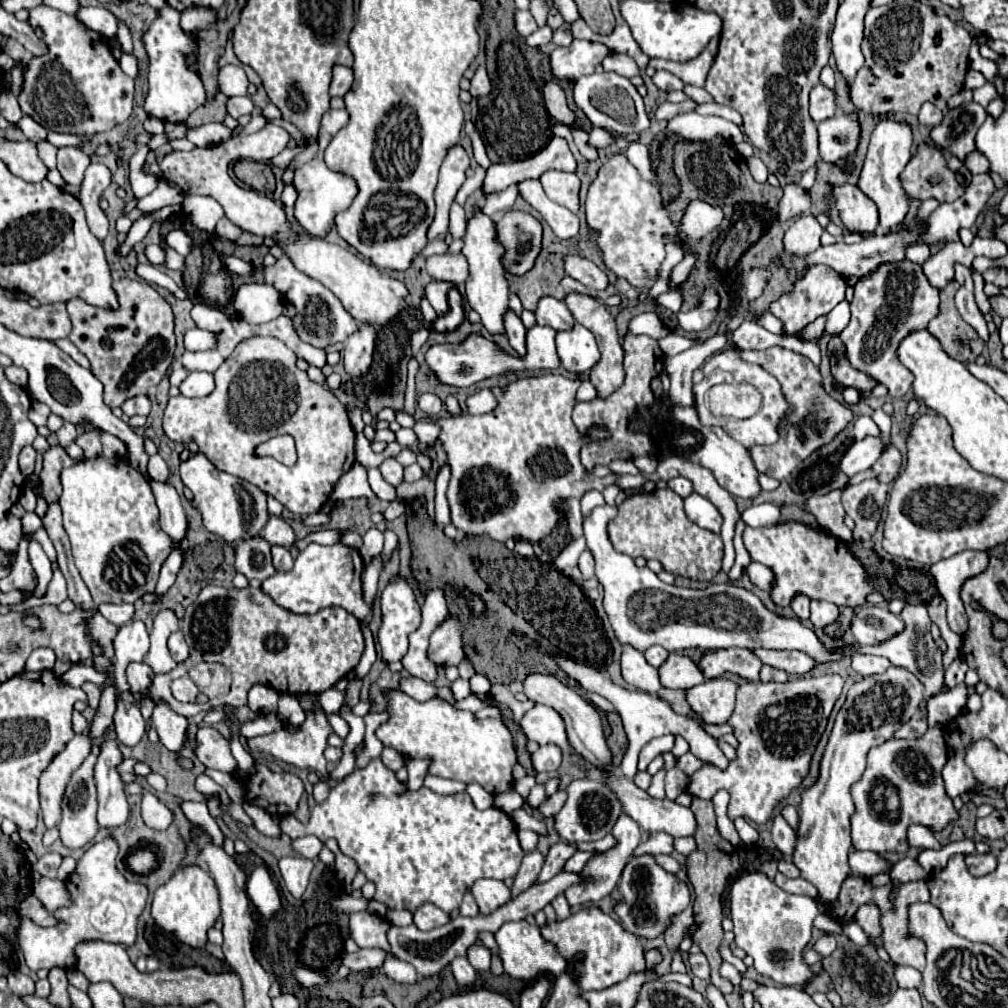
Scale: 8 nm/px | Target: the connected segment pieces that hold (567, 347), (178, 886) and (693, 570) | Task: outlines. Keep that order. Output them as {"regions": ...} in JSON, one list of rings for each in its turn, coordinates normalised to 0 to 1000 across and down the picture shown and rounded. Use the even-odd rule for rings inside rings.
{"regions":[[[[570,320],[564,328],[553,328],[551,338],[557,362],[566,370],[584,370],[586,362],[594,356],[588,330],[574,320]]],[[[184,858],[162,880],[154,884],[150,910],[162,924],[174,926],[180,936],[186,936],[189,939],[201,939],[201,930],[205,930],[205,922],[211,920],[217,912],[217,888],[213,874],[203,862],[195,858]]],[[[650,485],[646,489],[632,489],[614,501],[614,509],[604,517],[604,537],[614,549],[624,553],[652,555],[660,566],[668,570],[703,576],[713,564],[717,555],[717,537],[713,531],[693,525],[682,511],[678,495],[666,485]]]]}

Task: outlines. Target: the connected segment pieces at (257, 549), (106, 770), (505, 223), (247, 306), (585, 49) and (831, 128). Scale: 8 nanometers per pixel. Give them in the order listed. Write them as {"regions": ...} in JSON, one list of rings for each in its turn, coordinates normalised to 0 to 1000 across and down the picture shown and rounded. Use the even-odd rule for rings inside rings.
{"regions":[[[[261,533],[239,535],[233,541],[233,566],[241,568],[247,576],[263,576],[273,568],[269,559],[269,543]]],[[[104,735],[100,739],[100,749],[94,759],[94,777],[96,777],[96,816],[104,822],[120,820],[128,811],[128,799],[122,787],[122,775],[114,765],[116,757],[120,757],[122,749],[114,735]]],[[[503,209],[493,219],[495,237],[501,243],[499,263],[511,273],[527,267],[537,247],[537,221],[519,209]]],[[[243,281],[231,295],[233,309],[245,320],[265,320],[281,311],[279,291],[265,281]]],[[[568,39],[564,47],[553,47],[545,55],[547,70],[553,78],[574,78],[578,74],[586,74],[600,55],[602,47],[598,43]]],[[[834,112],[826,118],[813,122],[813,154],[816,160],[832,160],[848,154],[852,138],[854,138],[854,124],[850,112]]]]}

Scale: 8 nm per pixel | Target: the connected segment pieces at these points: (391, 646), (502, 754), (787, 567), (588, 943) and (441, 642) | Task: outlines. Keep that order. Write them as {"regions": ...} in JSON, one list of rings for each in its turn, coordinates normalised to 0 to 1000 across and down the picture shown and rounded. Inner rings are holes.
{"regions":[[[[392,574],[378,590],[380,620],[376,624],[376,640],[384,658],[396,656],[404,648],[404,630],[418,618],[418,602],[412,588],[400,574]]],[[[386,688],[388,713],[374,723],[380,739],[394,743],[408,753],[430,753],[426,767],[459,777],[475,777],[483,787],[503,787],[511,781],[509,761],[513,757],[509,733],[497,713],[473,713],[465,705],[455,705],[443,695],[430,691],[422,697],[402,688]]],[[[789,517],[751,525],[739,523],[737,537],[747,557],[767,564],[769,580],[765,584],[765,592],[771,600],[783,600],[789,588],[797,588],[805,594],[850,602],[858,596],[858,590],[866,586],[856,561],[844,551],[842,543],[822,529],[816,529],[816,525],[807,527]]],[[[547,898],[539,902],[543,906],[543,920],[537,922],[539,930],[543,934],[551,936],[555,945],[563,951],[564,961],[570,965],[572,975],[576,983],[588,983],[588,981],[602,981],[614,973],[618,973],[626,965],[640,965],[644,971],[658,971],[658,973],[672,974],[687,979],[687,970],[682,965],[664,965],[664,967],[652,967],[642,961],[638,941],[634,938],[634,932],[628,926],[622,926],[622,922],[616,920],[610,912],[600,908],[592,900],[578,902],[561,914],[551,914],[551,904]],[[570,945],[578,945],[576,953],[570,953]]],[[[443,612],[430,628],[426,636],[426,656],[434,662],[447,662],[459,656],[459,636],[457,636],[457,622],[455,616]]]]}

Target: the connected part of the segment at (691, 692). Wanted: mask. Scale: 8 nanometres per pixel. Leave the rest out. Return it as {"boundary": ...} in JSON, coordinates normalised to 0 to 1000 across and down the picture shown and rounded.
{"boundary":[[[713,672],[682,684],[680,693],[699,717],[719,717],[725,709],[725,703],[729,701],[729,688],[731,678]]]}

